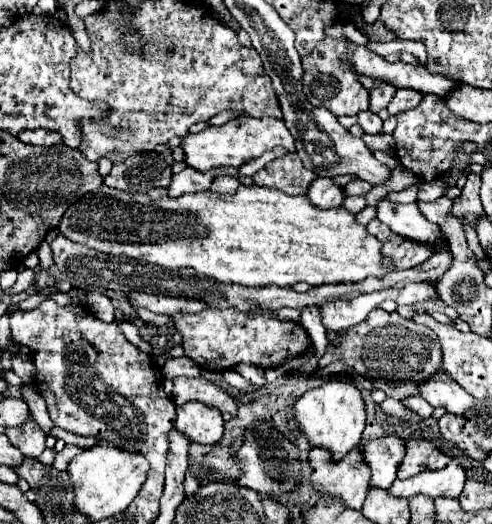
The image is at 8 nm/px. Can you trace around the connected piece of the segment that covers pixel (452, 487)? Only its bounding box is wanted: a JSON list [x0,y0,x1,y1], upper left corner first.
[389,460,467,498]

